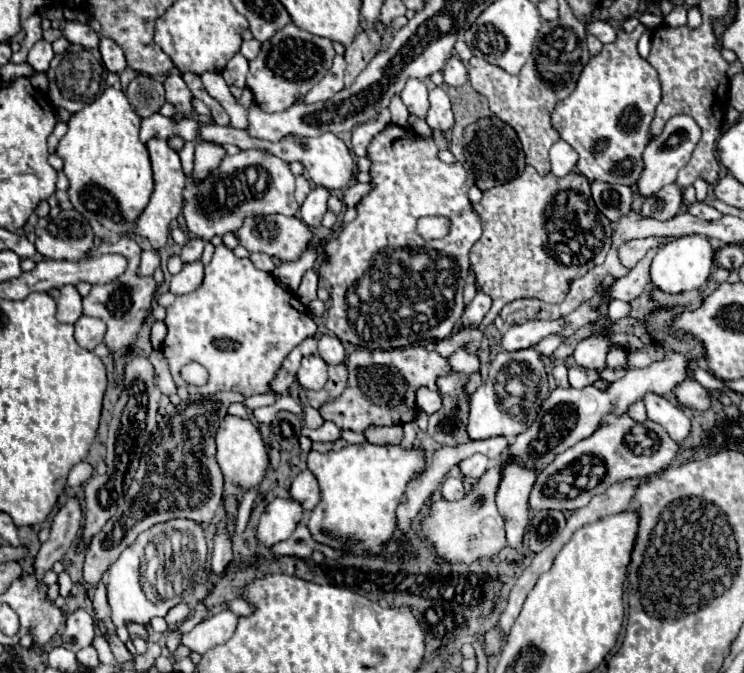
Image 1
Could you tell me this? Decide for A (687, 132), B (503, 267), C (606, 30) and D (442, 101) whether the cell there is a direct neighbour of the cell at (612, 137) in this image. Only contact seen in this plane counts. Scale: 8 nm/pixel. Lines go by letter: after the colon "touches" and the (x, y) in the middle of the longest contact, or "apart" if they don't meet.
A: touches (643, 161)
B: touches (583, 175)
C: touches (615, 38)
D: apart

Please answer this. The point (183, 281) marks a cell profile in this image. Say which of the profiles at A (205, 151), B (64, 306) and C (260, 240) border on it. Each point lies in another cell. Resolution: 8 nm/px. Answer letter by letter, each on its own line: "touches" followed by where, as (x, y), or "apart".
A: apart
B: apart
C: apart

